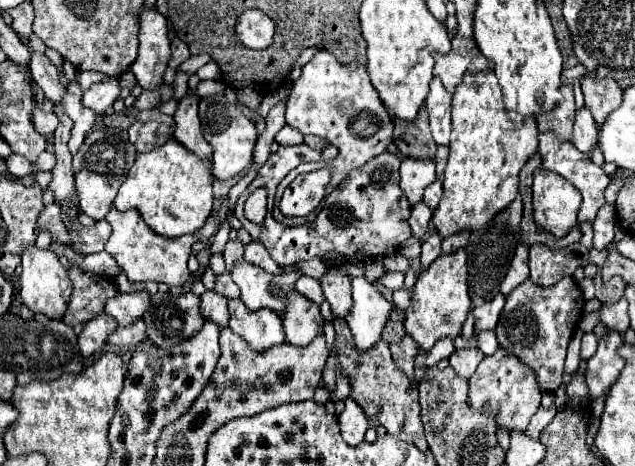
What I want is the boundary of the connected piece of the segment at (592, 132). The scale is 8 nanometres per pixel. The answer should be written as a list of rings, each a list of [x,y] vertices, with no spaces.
[[[582,109],[576,113],[576,123],[574,123],[574,135],[572,135],[572,143],[578,151],[582,151],[584,155],[592,155],[594,147],[598,141],[598,127],[590,115],[588,109]]]

